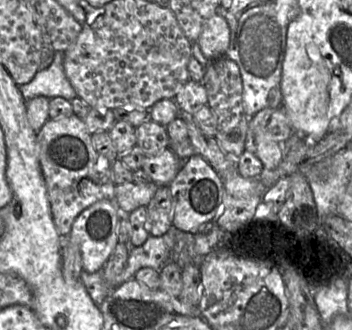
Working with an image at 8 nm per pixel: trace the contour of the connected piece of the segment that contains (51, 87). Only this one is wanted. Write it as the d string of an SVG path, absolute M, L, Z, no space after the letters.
M56 51L54 60L44 70L39 70L34 78L26 84L19 86L19 90L26 101L45 96L49 99L63 97L71 101L77 94L64 72L64 52Z

